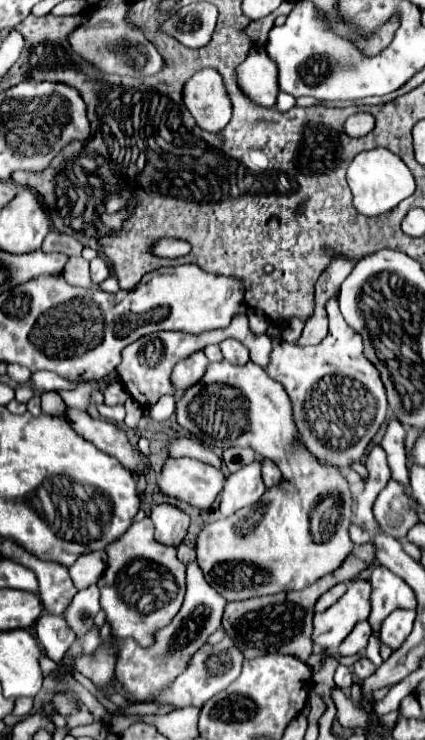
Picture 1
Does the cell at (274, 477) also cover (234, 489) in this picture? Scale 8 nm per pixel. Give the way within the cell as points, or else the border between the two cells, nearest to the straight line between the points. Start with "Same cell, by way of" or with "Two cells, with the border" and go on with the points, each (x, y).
Two cells, with the border (258, 458), (262, 481), (264, 482), (264, 485), (266, 485), (267, 488)

